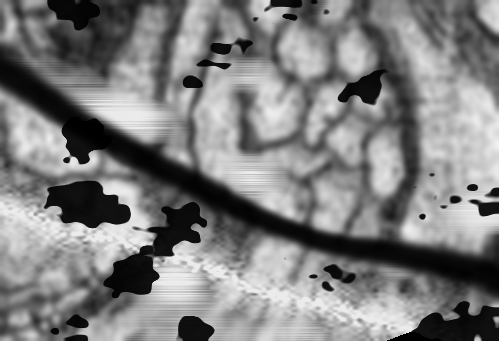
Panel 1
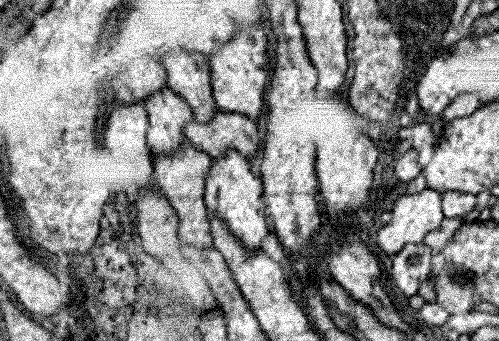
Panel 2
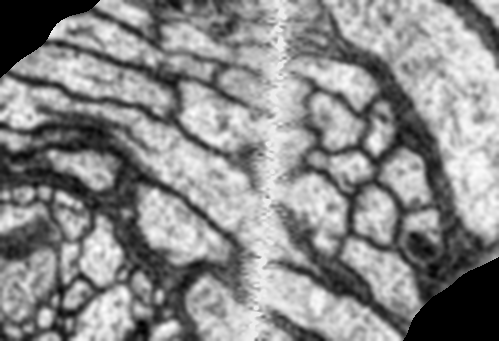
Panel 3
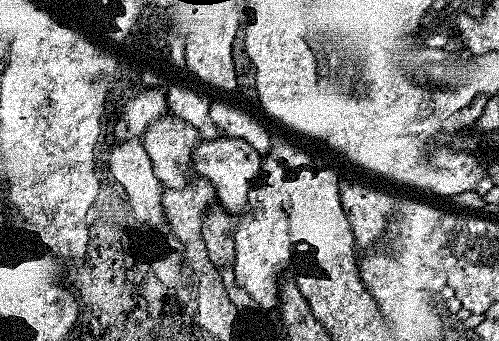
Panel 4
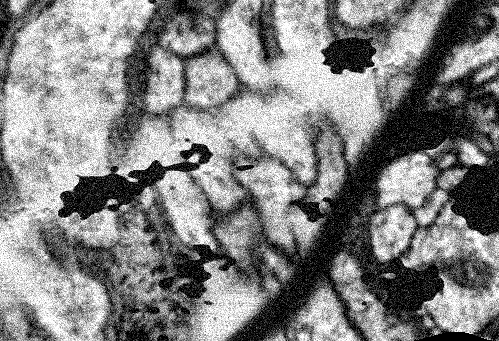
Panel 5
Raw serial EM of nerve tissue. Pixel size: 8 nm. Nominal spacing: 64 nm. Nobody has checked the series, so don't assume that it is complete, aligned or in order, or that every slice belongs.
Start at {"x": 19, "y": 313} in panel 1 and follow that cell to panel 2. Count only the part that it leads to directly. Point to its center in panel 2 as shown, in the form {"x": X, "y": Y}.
{"x": 485, "y": 335}

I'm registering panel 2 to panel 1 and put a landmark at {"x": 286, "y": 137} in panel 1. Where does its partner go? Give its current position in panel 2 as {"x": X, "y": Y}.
{"x": 222, "y": 102}

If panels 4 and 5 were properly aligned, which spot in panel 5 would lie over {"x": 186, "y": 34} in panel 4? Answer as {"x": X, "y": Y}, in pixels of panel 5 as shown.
{"x": 214, "y": 3}

